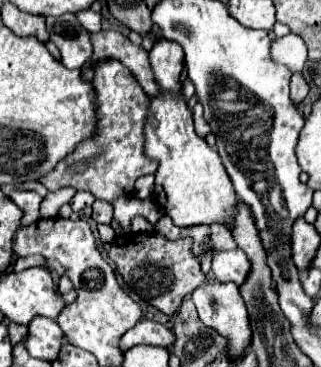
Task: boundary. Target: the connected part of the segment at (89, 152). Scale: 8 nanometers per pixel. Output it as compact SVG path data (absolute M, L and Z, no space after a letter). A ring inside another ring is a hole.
M92 63L94 67L94 91L96 91L96 133L92 139L82 141L76 151L66 157L66 161L58 163L54 171L48 171L42 179L38 179L48 191L58 191L60 187L74 187L78 191L90 191L96 199L112 201L122 195L130 195L138 177L154 175L158 163L144 153L144 121L148 115L148 95L140 87L140 83L132 77L132 73L116 63ZM84 161L86 167L82 171L70 171L68 163Z

